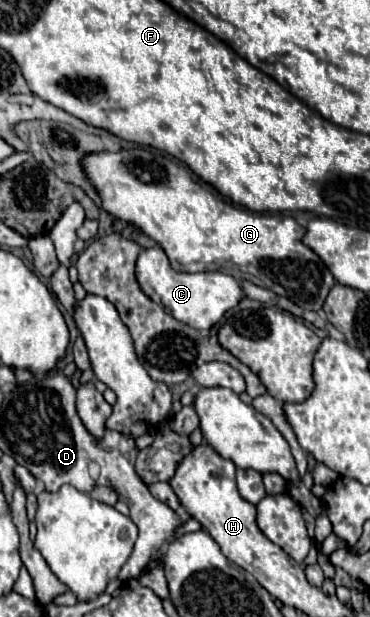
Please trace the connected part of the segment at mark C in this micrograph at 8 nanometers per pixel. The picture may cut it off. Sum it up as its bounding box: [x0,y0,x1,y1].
[137,246,245,330]

